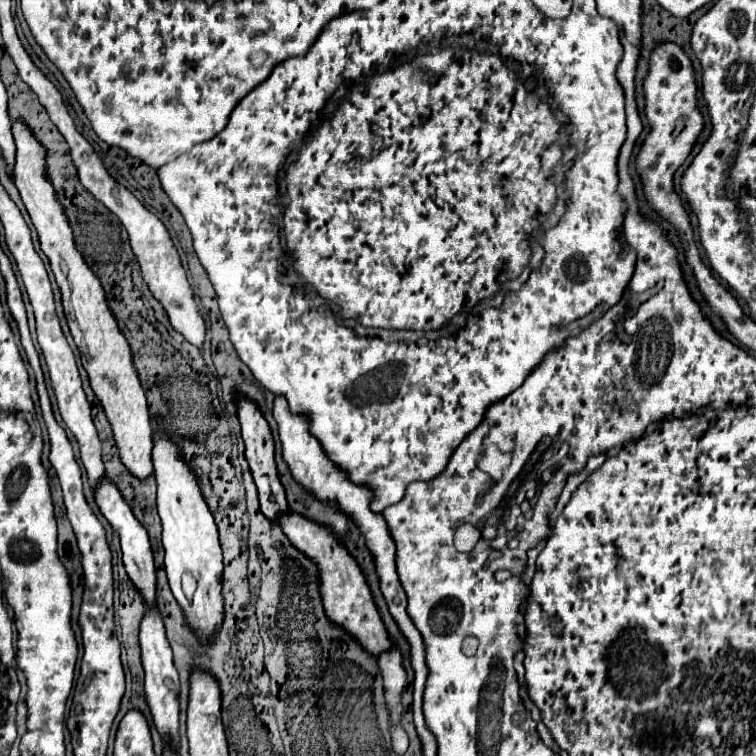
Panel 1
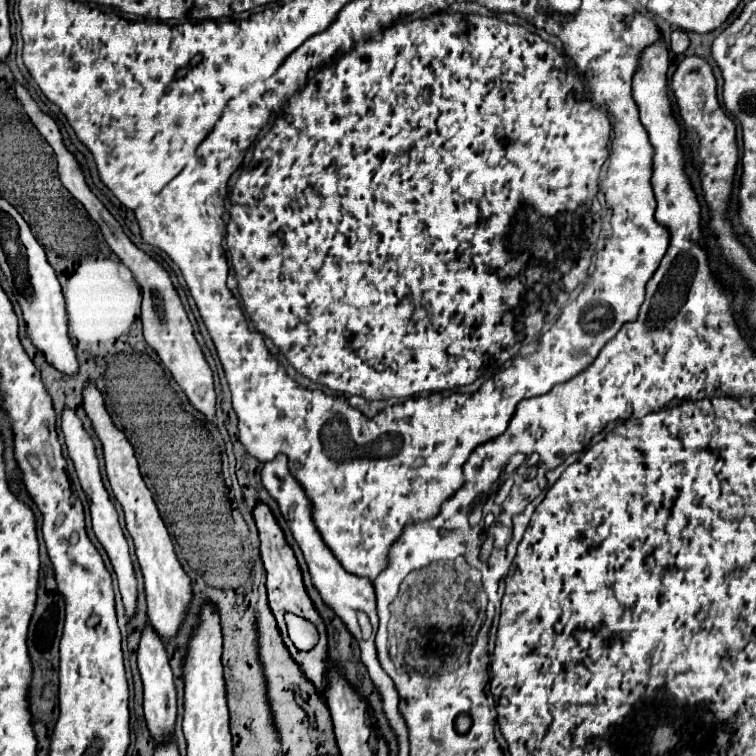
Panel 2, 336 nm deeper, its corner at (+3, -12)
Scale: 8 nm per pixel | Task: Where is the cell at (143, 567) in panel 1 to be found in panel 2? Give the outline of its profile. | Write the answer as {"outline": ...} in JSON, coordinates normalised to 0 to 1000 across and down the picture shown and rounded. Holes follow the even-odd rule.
{"outline":[[[198,825],[190,828],[185,854],[183,854],[183,884],[185,894],[190,902],[190,947],[196,955],[196,963],[204,974],[204,979],[214,979],[230,968],[230,955],[233,955],[233,910],[228,899],[228,884],[222,878],[222,865],[217,857],[214,844]]]}

